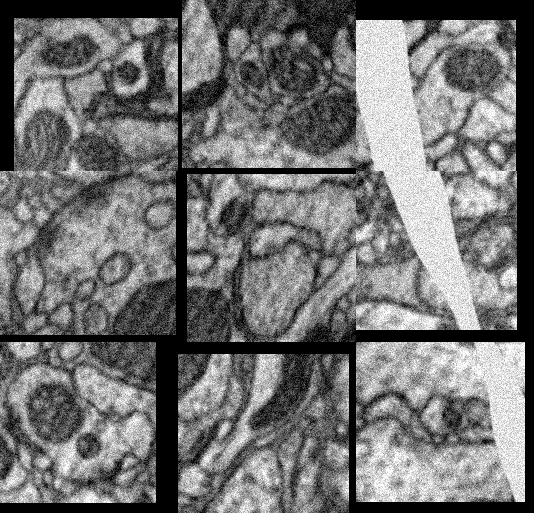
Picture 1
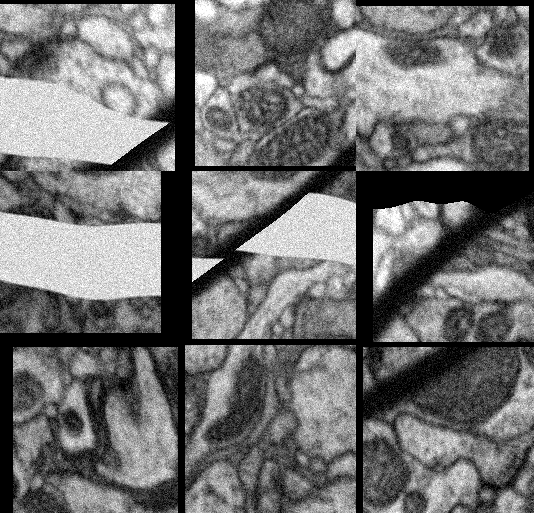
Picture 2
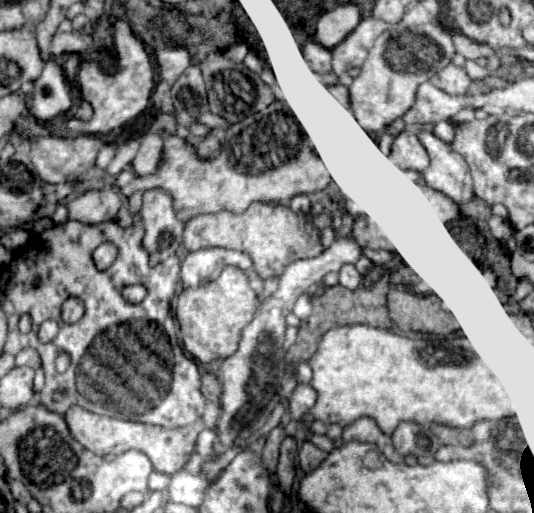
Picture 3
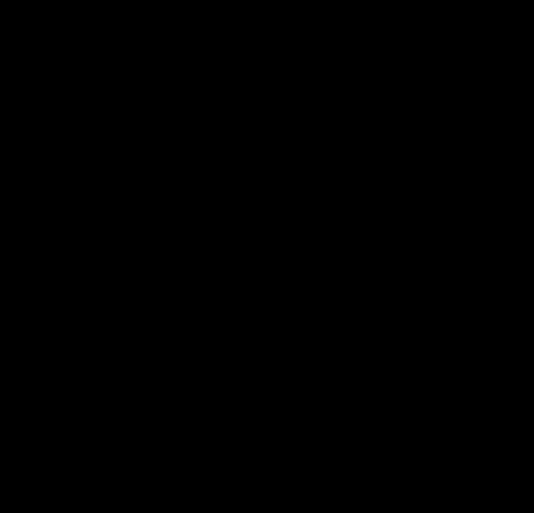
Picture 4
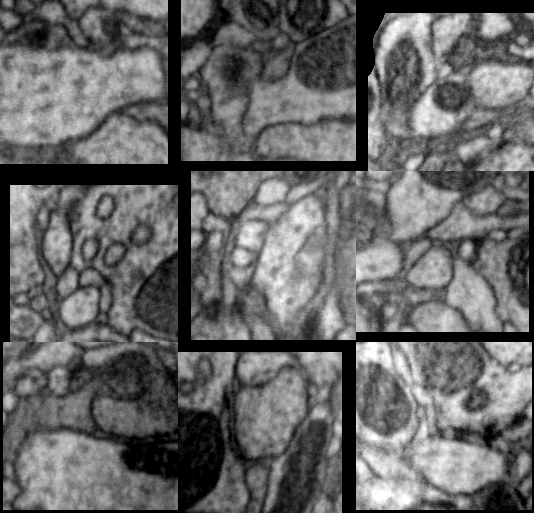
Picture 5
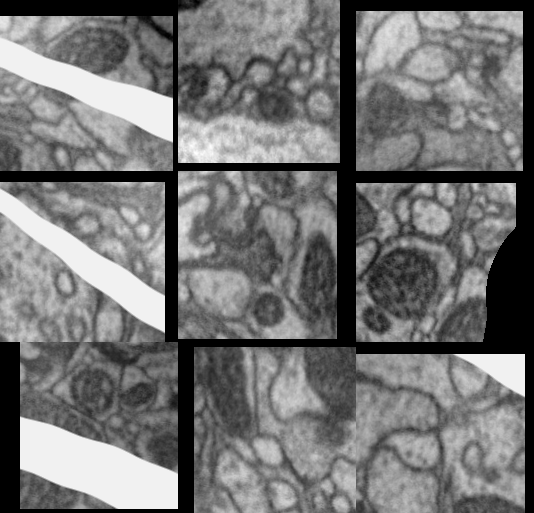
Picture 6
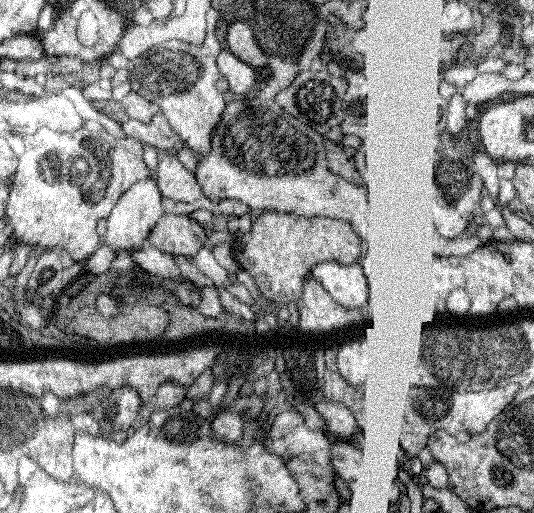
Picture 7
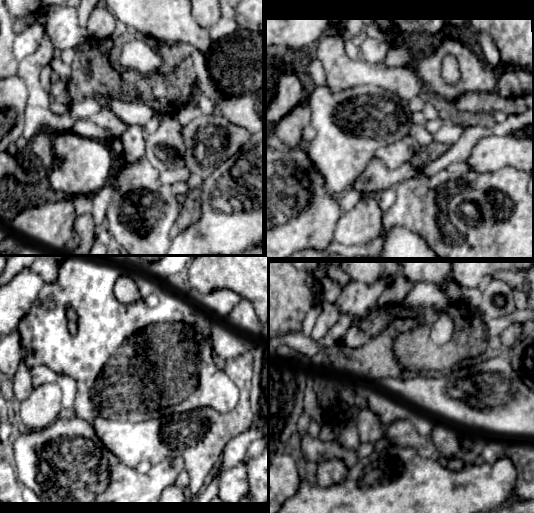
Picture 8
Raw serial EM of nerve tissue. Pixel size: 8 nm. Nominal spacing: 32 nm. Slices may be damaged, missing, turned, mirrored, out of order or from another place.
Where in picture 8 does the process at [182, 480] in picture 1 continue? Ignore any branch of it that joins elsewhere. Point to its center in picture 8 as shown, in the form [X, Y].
[234, 484]

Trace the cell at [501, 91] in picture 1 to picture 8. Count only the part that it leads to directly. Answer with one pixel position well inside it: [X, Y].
[396, 154]

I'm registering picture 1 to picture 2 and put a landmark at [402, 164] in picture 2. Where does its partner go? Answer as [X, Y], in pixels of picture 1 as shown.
[450, 442]

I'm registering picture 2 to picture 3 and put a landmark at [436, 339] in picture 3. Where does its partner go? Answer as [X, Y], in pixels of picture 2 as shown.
[412, 39]

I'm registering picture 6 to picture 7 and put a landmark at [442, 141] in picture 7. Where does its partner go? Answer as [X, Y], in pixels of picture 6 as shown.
[153, 416]

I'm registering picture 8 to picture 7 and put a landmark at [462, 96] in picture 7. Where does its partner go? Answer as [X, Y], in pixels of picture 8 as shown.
[131, 131]

